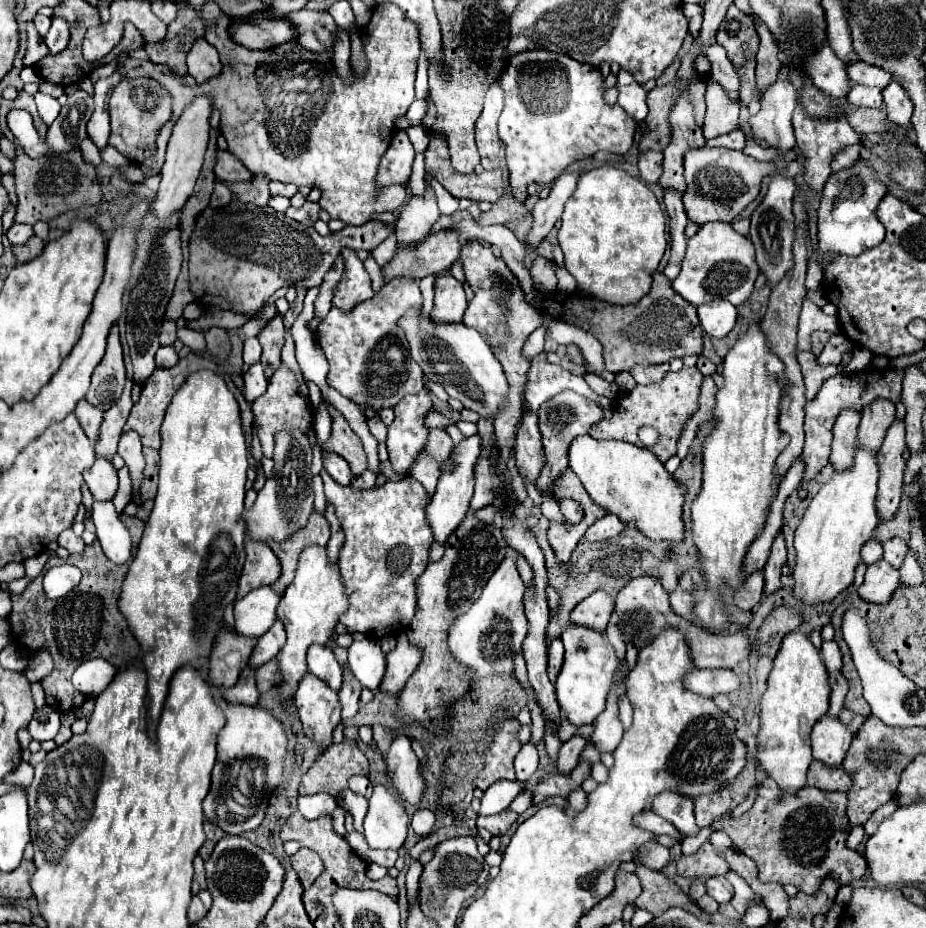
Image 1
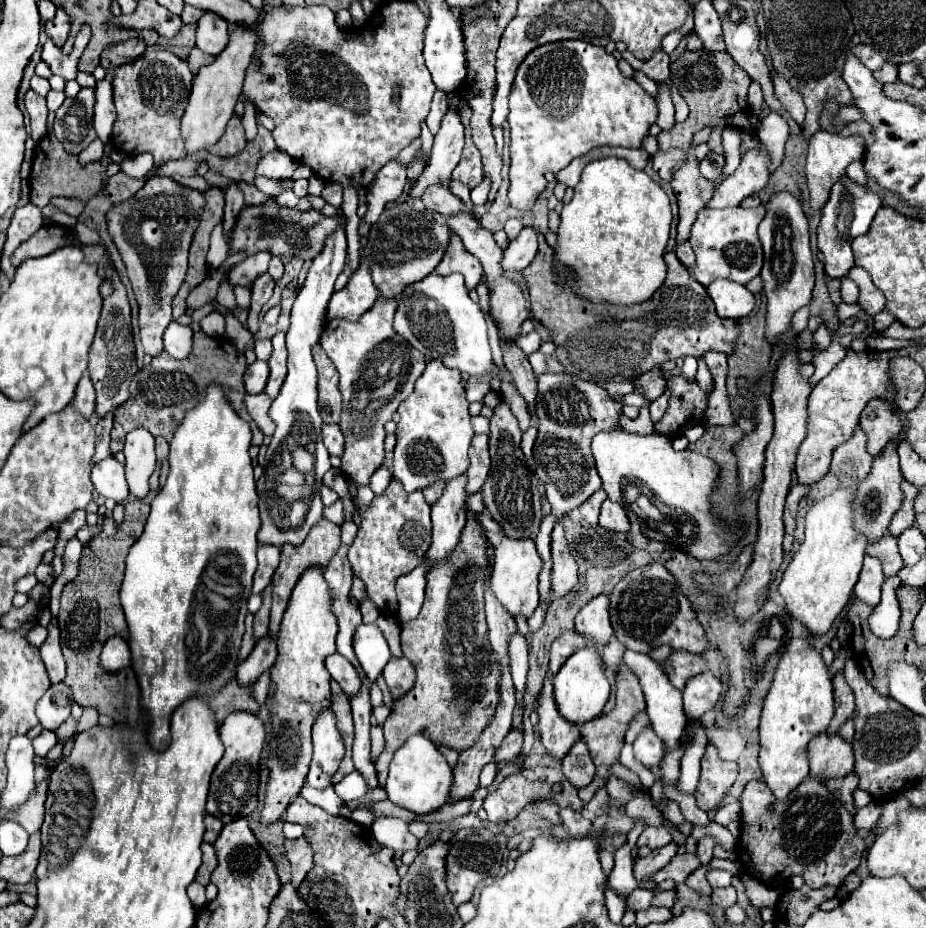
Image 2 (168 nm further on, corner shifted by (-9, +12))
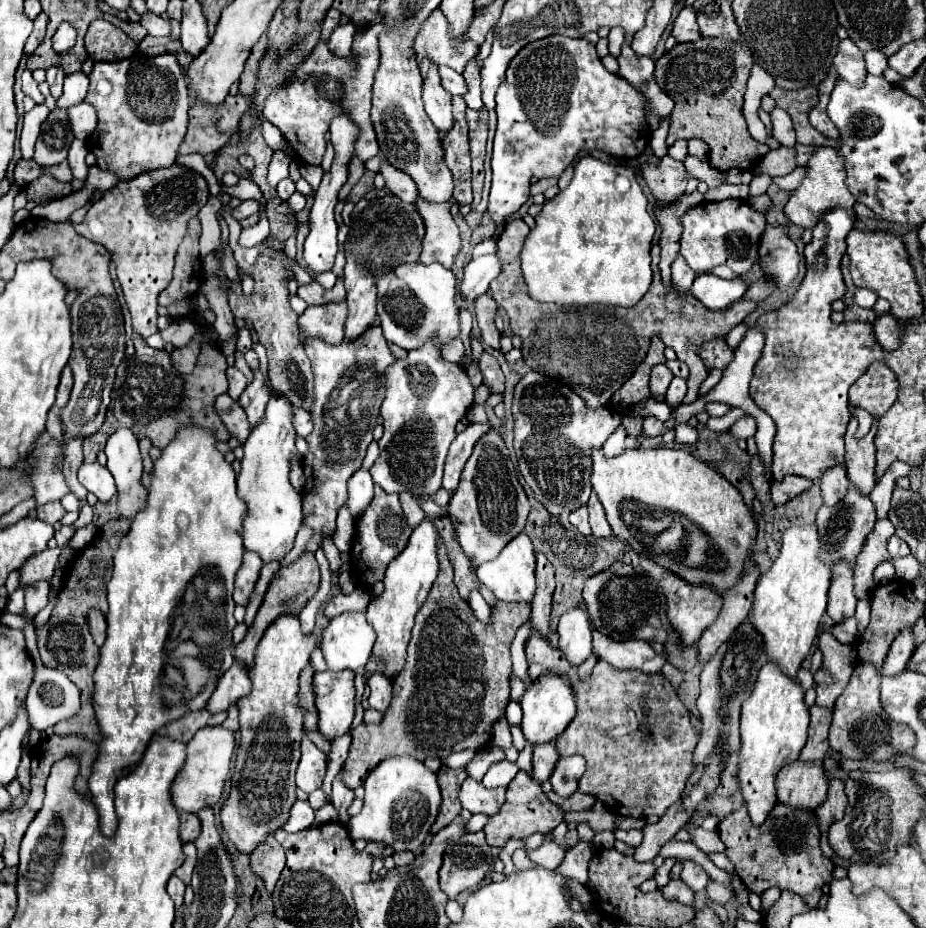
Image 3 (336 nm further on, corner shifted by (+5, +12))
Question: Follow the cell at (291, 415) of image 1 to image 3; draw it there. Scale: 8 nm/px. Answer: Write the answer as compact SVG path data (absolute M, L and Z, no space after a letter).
M221 394L215 398L215 410L223 426L229 430L229 434L237 438L239 442L245 442L245 438L251 434L251 428L249 428L249 422L241 406L235 400L231 400L229 394Z

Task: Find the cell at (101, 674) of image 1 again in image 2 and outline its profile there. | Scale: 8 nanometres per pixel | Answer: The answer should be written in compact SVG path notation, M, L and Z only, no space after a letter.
M109 638L99 656L99 668L103 672L119 672L131 668L131 650L123 638Z

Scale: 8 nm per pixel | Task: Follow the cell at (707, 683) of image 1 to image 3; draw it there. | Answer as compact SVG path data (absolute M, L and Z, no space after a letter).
M593 632L593 652L599 660L609 662L617 670L641 670L645 674L655 674L667 662L665 654L655 654L645 640L625 640L617 642L609 636Z

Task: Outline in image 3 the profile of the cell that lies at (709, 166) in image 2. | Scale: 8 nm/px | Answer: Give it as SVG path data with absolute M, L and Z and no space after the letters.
M691 138L689 140L689 154L697 156L701 160L707 160L707 146L705 146L705 142L699 140L699 138Z

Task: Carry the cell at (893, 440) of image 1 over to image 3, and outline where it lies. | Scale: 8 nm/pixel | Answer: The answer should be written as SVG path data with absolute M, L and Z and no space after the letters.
M851 488L841 504L837 506L821 506L817 512L817 532L819 532L819 544L821 544L821 556L819 560L833 566L841 560L847 560L853 568L857 564L857 556L865 544L867 534L873 530L877 522L873 502L869 496L863 496L859 490Z

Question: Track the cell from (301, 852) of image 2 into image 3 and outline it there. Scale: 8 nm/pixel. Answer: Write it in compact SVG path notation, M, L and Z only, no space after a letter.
M269 836L267 842L251 854L249 864L253 874L265 882L265 888L271 894L281 876L281 870L285 868L285 850L273 836Z

